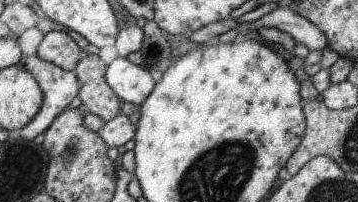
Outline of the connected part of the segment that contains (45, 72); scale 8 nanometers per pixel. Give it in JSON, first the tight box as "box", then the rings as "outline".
{"box":[17,56,80,141],"outline":[[[38,56],[21,57],[19,62],[22,68],[32,74],[42,92],[40,109],[17,134],[23,140],[32,141],[36,135],[48,129],[60,112],[67,109],[80,89],[80,83],[73,71],[60,69]]]}

